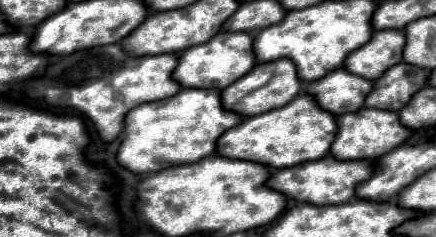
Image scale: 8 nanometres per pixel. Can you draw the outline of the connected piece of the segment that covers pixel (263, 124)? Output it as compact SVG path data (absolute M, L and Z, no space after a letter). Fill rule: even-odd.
M308 92L298 94L292 102L270 112L244 118L238 126L226 130L218 140L218 154L236 160L252 160L270 168L288 168L300 162L320 160L330 154L330 146L338 134L336 116L322 110Z

